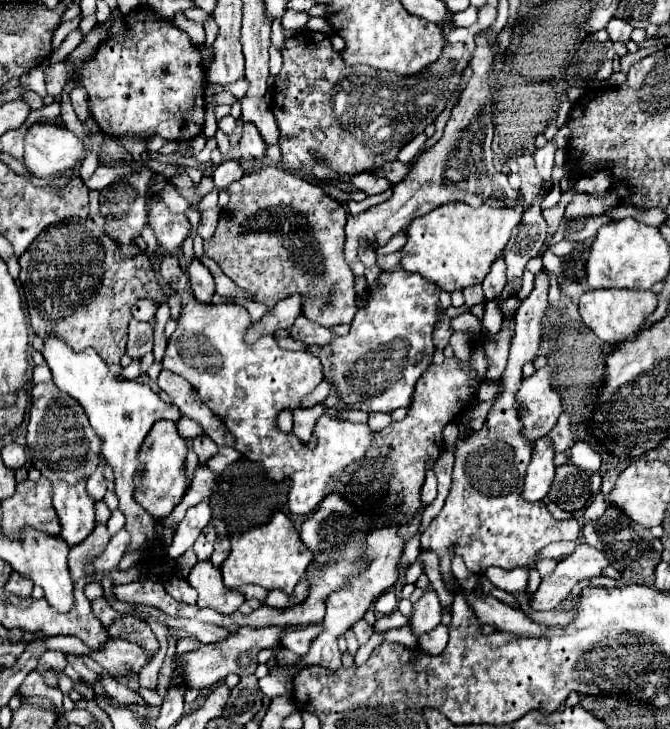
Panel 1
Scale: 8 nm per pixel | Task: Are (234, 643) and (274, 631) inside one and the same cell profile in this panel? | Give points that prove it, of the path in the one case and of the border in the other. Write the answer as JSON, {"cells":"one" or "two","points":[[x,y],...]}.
{"cells":"one","points":[[254,636]]}

